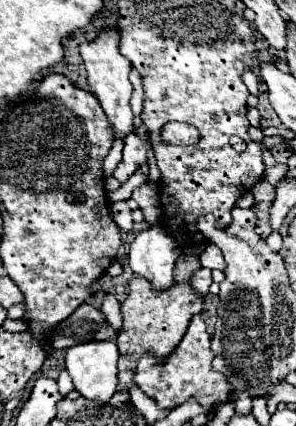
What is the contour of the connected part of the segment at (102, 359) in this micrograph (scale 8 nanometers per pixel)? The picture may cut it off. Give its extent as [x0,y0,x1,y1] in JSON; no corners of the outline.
[64,341,118,403]

